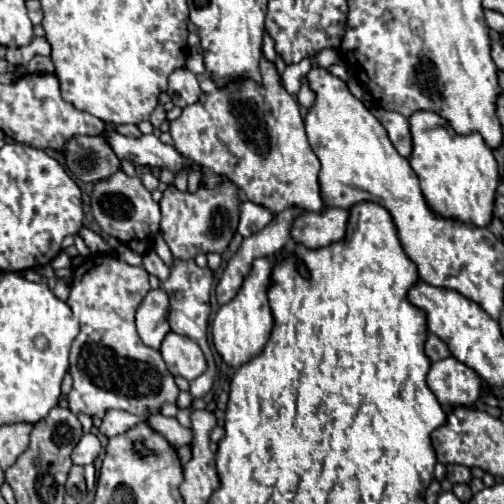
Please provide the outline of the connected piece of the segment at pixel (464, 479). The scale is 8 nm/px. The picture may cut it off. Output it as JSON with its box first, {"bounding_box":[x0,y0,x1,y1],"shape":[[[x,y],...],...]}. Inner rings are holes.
{"bounding_box":[446,465,472,483],"shape":[[[448,465],[448,473],[446,473],[448,481],[450,483],[470,483],[472,475],[470,475],[470,469],[464,467],[464,465]]]}

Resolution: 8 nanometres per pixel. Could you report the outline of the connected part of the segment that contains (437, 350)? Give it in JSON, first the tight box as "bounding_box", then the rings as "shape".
{"bounding_box":[426,335,450,361],"shape":[[[428,335],[426,355],[428,355],[432,361],[440,361],[440,359],[450,357],[450,349],[448,349],[448,345],[446,345],[442,339],[438,339],[436,335]]]}

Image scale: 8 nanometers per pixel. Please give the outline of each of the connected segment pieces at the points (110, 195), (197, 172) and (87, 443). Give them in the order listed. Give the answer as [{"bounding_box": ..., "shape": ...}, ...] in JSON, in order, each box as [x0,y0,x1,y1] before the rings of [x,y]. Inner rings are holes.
[{"bounding_box":[90,171,160,255],"shape":[[[116,171],[112,177],[96,183],[90,199],[90,209],[100,229],[128,245],[134,253],[144,255],[148,249],[152,249],[154,235],[160,229],[160,207],[138,177],[128,177],[124,171]]]},{"bounding_box":[188,162,201,193],"shape":[[[193,162],[193,167],[191,168],[188,175],[188,191],[194,193],[199,187],[201,180],[201,167],[197,163]]]},{"bounding_box":[72,433,102,465],"shape":[[[86,433],[80,443],[76,445],[74,453],[72,453],[72,461],[76,465],[88,465],[88,463],[94,463],[94,459],[100,455],[102,451],[102,445],[98,441],[98,437],[94,433]]]}]

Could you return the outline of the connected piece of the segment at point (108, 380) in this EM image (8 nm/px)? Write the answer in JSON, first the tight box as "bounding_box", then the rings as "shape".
{"bounding_box":[68,255,178,417],"shape":[[[90,255],[84,259],[80,267],[74,269],[68,305],[72,313],[80,319],[80,333],[74,339],[70,353],[70,375],[74,379],[74,385],[68,395],[68,403],[72,413],[82,411],[92,417],[104,417],[104,411],[108,409],[124,409],[128,413],[142,415],[142,413],[156,413],[162,403],[176,403],[178,387],[174,383],[174,377],[168,373],[164,359],[156,349],[146,347],[136,333],[134,313],[148,291],[150,283],[146,269],[132,267],[116,259],[114,255]]]}

